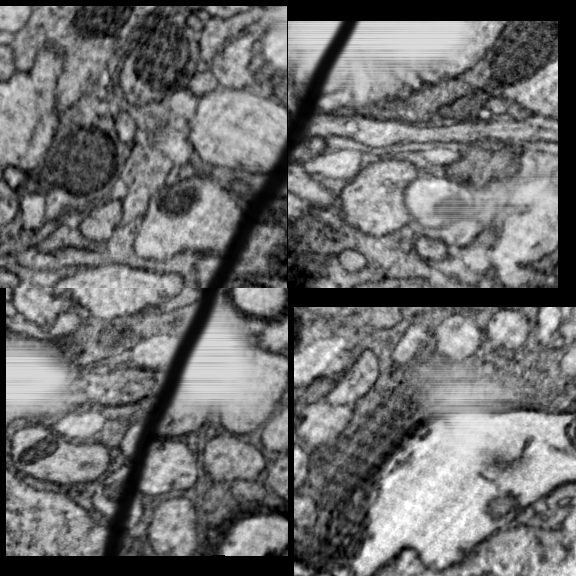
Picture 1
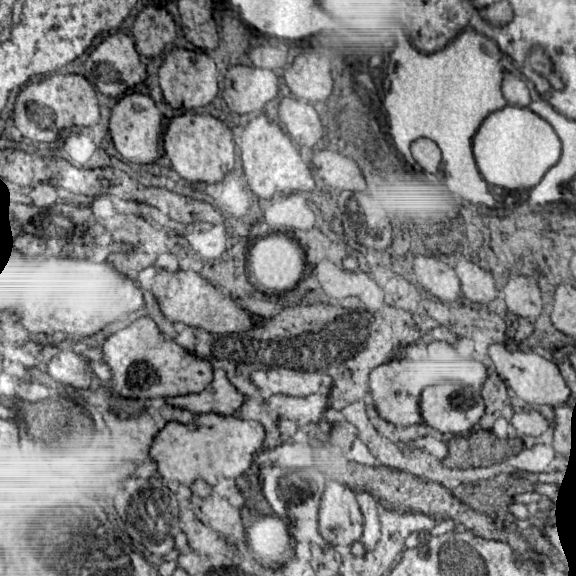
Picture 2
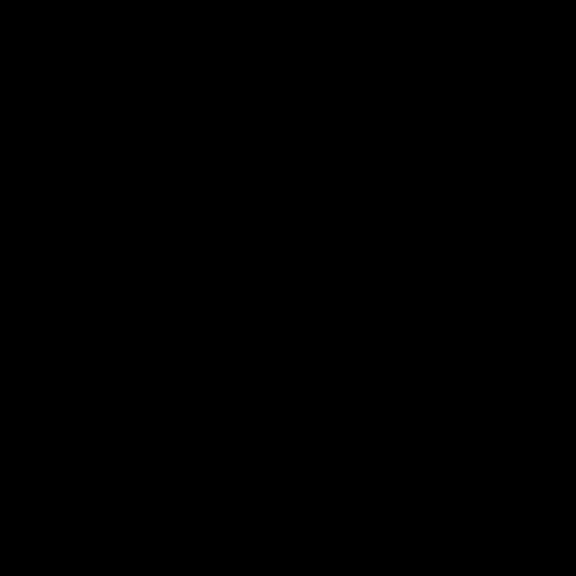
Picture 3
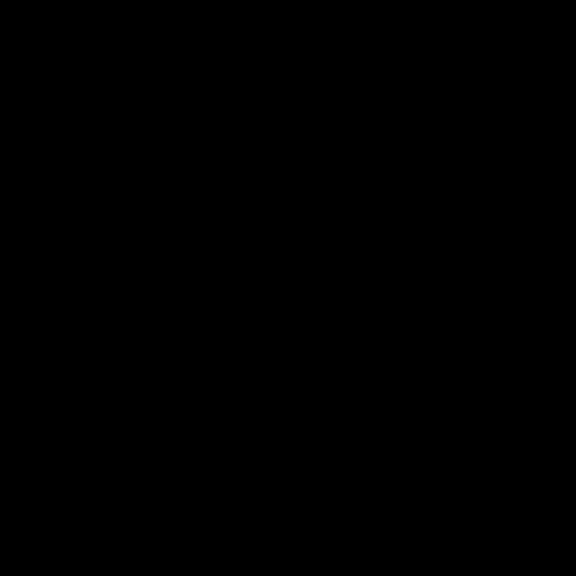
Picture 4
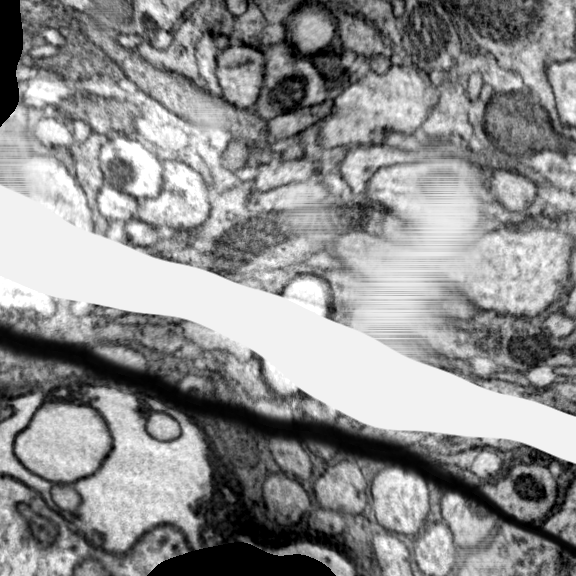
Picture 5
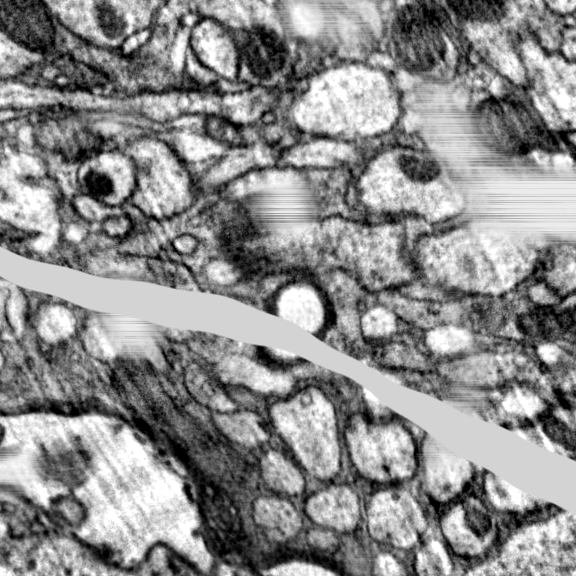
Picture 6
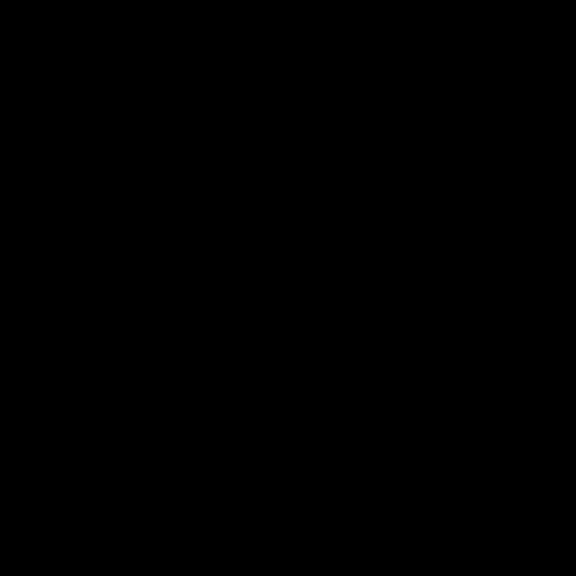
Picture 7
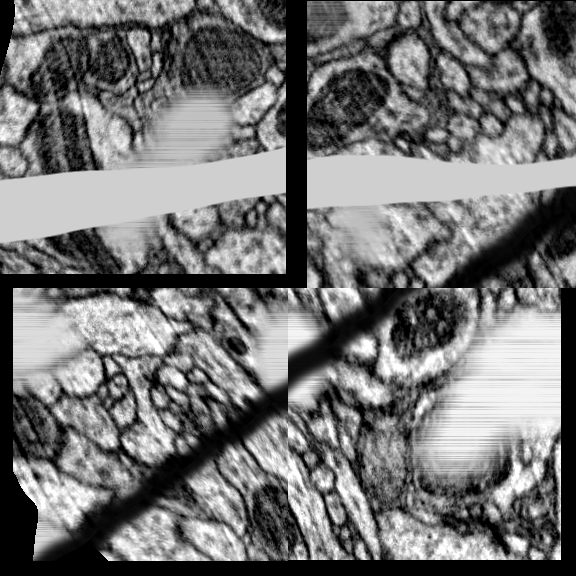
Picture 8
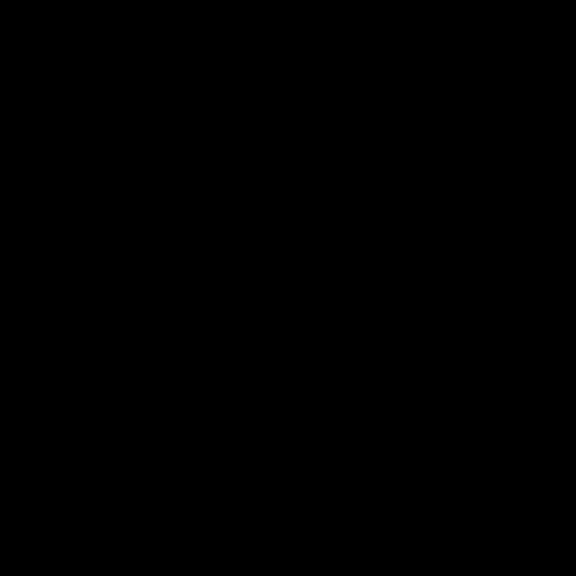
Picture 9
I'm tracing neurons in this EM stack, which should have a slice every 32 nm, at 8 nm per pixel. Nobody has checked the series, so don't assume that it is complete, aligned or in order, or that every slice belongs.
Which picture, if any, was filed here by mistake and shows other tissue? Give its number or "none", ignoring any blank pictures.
8

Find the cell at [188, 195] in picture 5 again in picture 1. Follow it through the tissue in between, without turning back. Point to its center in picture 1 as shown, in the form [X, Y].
[372, 204]

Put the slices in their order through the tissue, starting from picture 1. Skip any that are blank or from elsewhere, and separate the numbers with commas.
1, 6, 2, 5

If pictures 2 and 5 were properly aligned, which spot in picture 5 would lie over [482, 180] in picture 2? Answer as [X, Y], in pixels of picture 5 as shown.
[95, 409]

